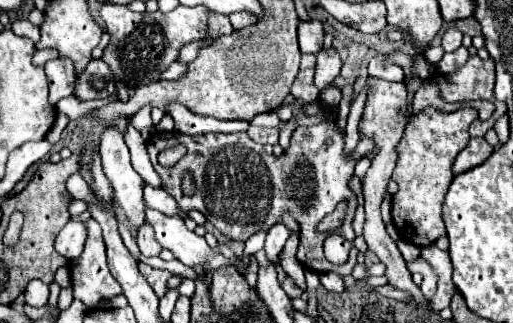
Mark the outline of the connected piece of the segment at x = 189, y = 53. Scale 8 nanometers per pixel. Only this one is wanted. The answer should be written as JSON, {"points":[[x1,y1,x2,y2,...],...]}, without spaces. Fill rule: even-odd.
{"points":[[203,39,203,41,197,41,197,43,189,43,189,45,185,45,183,49,181,49,181,55,179,55,179,59,181,61,193,61,195,57,197,57,197,53,203,49,203,47,207,47,207,45,211,45,211,43,215,43,215,39]]}

